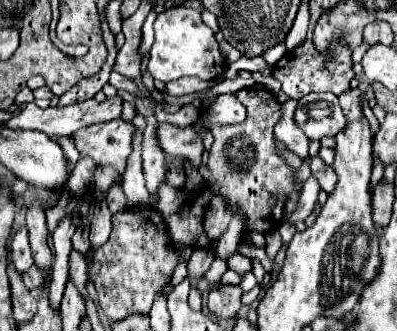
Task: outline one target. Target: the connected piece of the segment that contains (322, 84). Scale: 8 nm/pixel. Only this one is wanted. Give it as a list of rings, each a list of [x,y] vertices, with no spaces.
[[[307,33],[307,39],[297,49],[289,51],[281,61],[277,61],[273,67],[273,77],[283,83],[283,91],[291,99],[299,100],[311,91],[331,91],[335,95],[341,95],[349,89],[349,81],[355,77],[351,49],[349,45],[339,45],[339,41],[333,41],[327,53],[319,53],[311,41],[311,35],[313,33]]]

